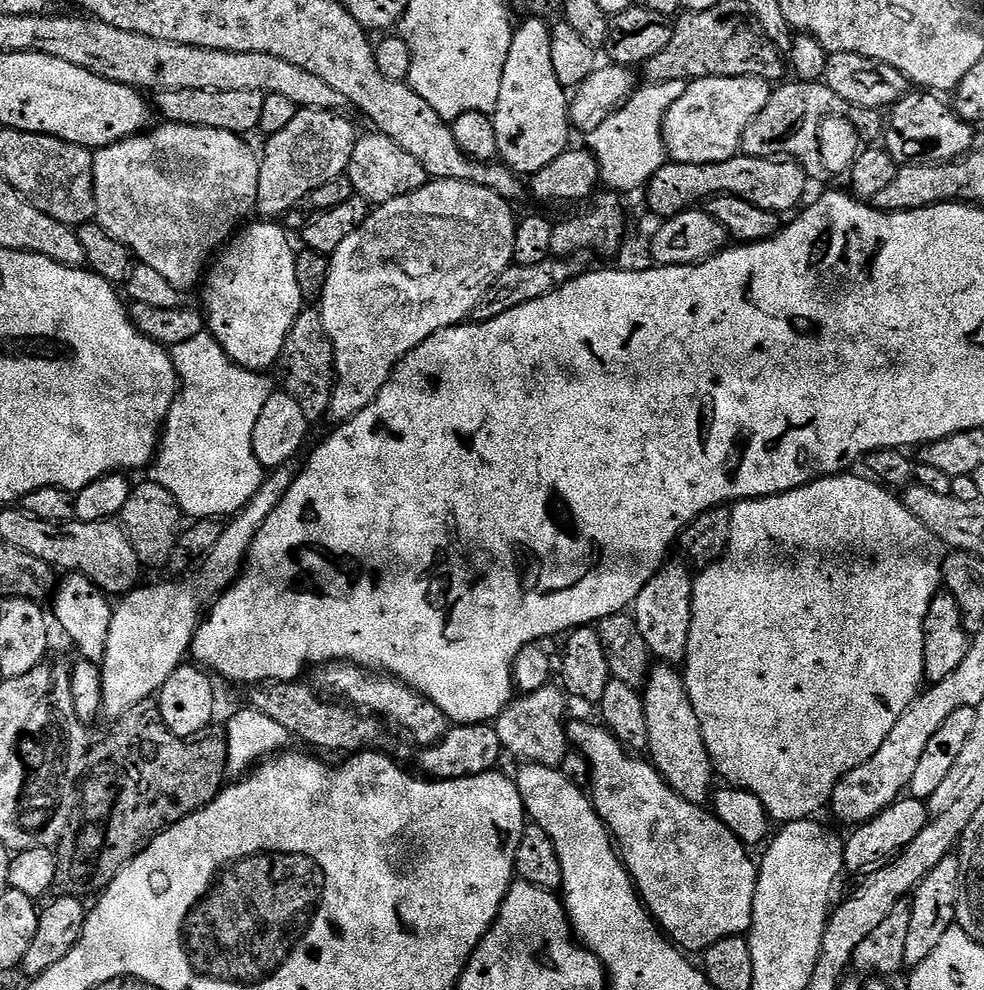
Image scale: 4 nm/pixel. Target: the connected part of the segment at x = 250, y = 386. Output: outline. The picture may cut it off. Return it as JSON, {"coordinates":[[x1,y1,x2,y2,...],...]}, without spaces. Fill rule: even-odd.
{"coordinates":[[208,330,198,334,198,338,190,338,187,342,182,342,177,348,171,349,171,353,172,361,176,367,178,391,172,399,172,408,168,412,168,418,162,429,162,437,158,442,158,451,150,468,150,473,152,472,151,479,157,484,166,486,166,490,170,490,170,494,174,494,181,512,193,521,231,518,248,505,250,498,254,498,254,494,258,494,258,490,264,484,266,469,260,465,254,452,254,426,258,426,258,414,262,414,262,406,266,406,266,398,272,395,274,385,267,380,267,375,264,372,252,372,249,368,243,368,233,362,226,354,226,350,222,350,220,343]]}

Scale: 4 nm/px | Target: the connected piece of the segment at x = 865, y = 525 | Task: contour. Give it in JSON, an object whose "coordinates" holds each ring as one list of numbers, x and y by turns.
{"coordinates":[[852,475,821,476,818,480,811,480,808,484,803,484,792,490,786,490,780,494,762,496,753,500,735,501,731,505,732,521,730,522,728,545,725,546,722,555,711,561,705,567,708,569,701,576,699,573,694,580,692,625,690,626,690,638,688,639,688,655,682,665,684,684,688,688,690,702,694,702,694,714,698,714,698,722,702,726,704,741,708,747,708,753,712,759,715,771,719,775,721,772,728,779,725,781,729,785,745,788,747,792,752,792,757,796,773,821,780,820,779,822,787,822,815,817,817,815,816,811,823,804,825,807,831,801,832,791,836,789,836,783,850,770,862,766,862,762,866,762,871,758,882,746,882,742,886,742,890,730,894,730,894,722,898,722,898,718,902,718,902,714,910,706,910,702,914,702,917,696,920,695,922,685,925,683,924,623,926,622,926,614,930,610,930,602,942,588,942,560,939,555,936,557,936,548,938,549,937,541,930,534,930,530,926,530,926,526,922,526,922,522,918,522,918,518,914,518,914,514,910,514,910,510,906,510,903,499,895,491,889,490,885,485,869,478,867,475,864,475,865,477]]}

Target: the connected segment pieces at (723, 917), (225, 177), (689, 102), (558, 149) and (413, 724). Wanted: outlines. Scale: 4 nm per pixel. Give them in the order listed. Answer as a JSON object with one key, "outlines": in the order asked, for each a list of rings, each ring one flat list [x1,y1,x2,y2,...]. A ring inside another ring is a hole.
{"outlines":[[[603,723,596,724,572,724,567,725,568,739,571,747,577,752,581,752,588,759,589,766,592,767,592,778,590,781,590,799,596,807,596,813,600,815,600,821,608,827,609,833,618,845,619,851,622,853,624,867,628,869,628,873,632,875,632,883,635,884,637,892,640,893,640,899,643,900,645,906,648,907,652,914,652,919,660,925,665,936,672,941,673,944,679,946,685,953,702,954,713,944,727,936,744,936,747,928,752,924,752,915,758,909,758,864,755,859,748,857,749,849,739,838,737,838,721,820,716,817,715,812,707,807,688,802,686,798,682,798,666,783,662,778,662,774,647,759,635,760,633,753,621,744,617,736,612,735]],[[160,122,156,129,145,130,135,136,128,136,125,140,114,142,110,146,99,149,93,155,94,162,94,198,96,199,95,223,110,234,118,242,122,242,132,251,133,257,139,263,151,266,158,270,170,286,174,286,181,294,187,293,187,288,192,288,201,283,210,261,228,244,238,229,249,219,248,215,253,215,258,198,258,178,260,177,260,162,257,153,252,153,252,148,247,144,244,136,236,136,226,130,214,130,213,128,199,128,198,126,186,126,185,124,170,124]],[[756,76,702,78,689,83,686,94,670,106,664,118,664,151,669,161,678,164,726,162,740,152,746,126,769,101,772,86]],[[527,18,515,25,510,42,510,54,506,54,506,66,502,70,502,86,498,90,498,106,491,113,494,134,498,138,498,156,517,174,531,174,550,166,558,154,568,151,570,141,570,96,558,82,550,59,552,30,544,18]],[[338,662,321,667,316,676,319,684,328,692,343,698,359,709,385,716,387,721,394,721,417,740,419,747,436,744,448,732,450,721,447,716,436,709,428,699,404,684,396,677,377,673,351,662]]]}

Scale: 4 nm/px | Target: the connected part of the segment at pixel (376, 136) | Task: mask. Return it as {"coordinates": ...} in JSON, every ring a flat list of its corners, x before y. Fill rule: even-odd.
{"coordinates":[[375,130,361,135,354,146,354,154,350,154,347,176,352,183,355,195,368,201,369,205,379,206,399,196,410,194,422,185,429,183,428,172,411,154,406,154,398,142,386,138,386,134]]}

